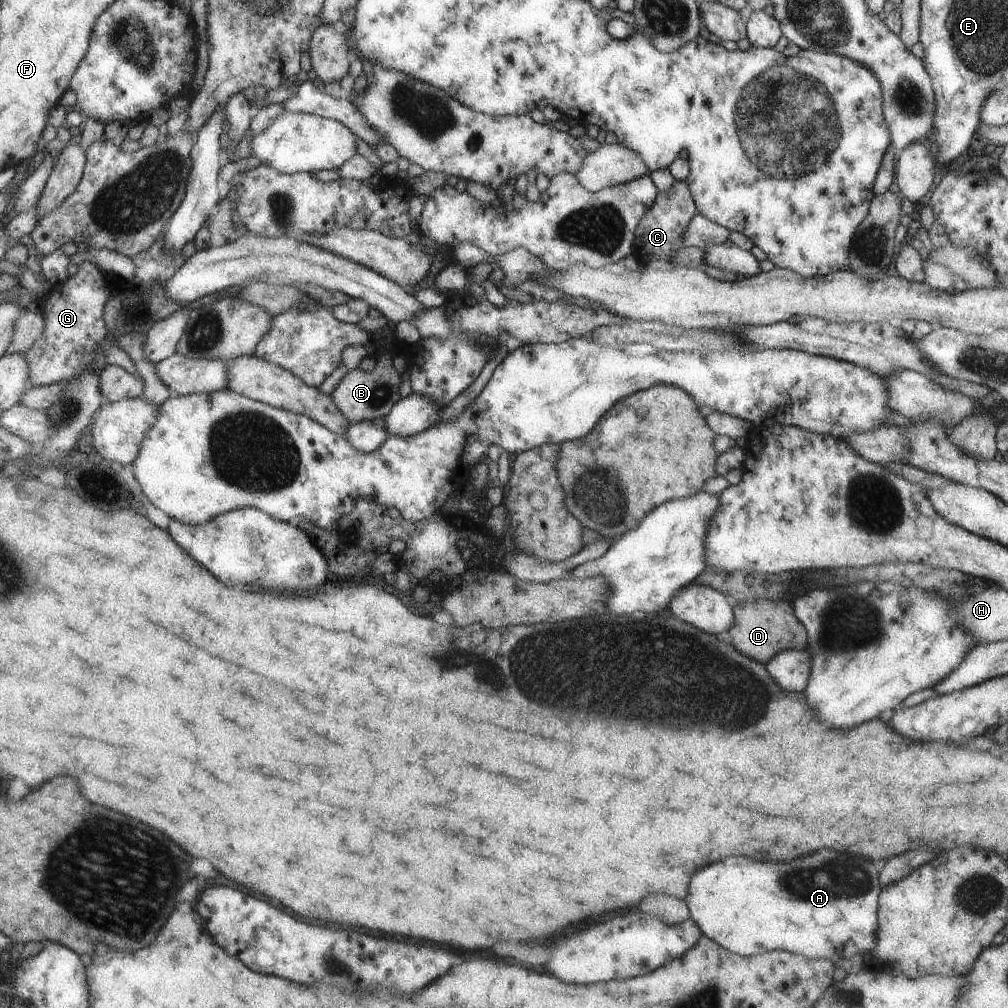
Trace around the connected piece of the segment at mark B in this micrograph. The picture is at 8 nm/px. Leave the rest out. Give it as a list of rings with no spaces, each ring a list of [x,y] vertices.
[[[383,352],[375,358],[374,366],[371,371],[361,371],[359,367],[348,370],[339,380],[330,397],[334,400],[336,407],[349,420],[350,424],[368,420],[381,419],[393,408],[400,400],[399,384],[401,375],[392,363],[393,352]]]

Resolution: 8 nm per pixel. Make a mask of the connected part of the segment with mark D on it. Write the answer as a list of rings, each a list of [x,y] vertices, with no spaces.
[[[752,599],[732,602],[734,623],[729,628],[731,644],[740,653],[757,662],[766,662],[785,649],[803,650],[807,647],[807,632],[804,625],[796,619],[791,600]]]

